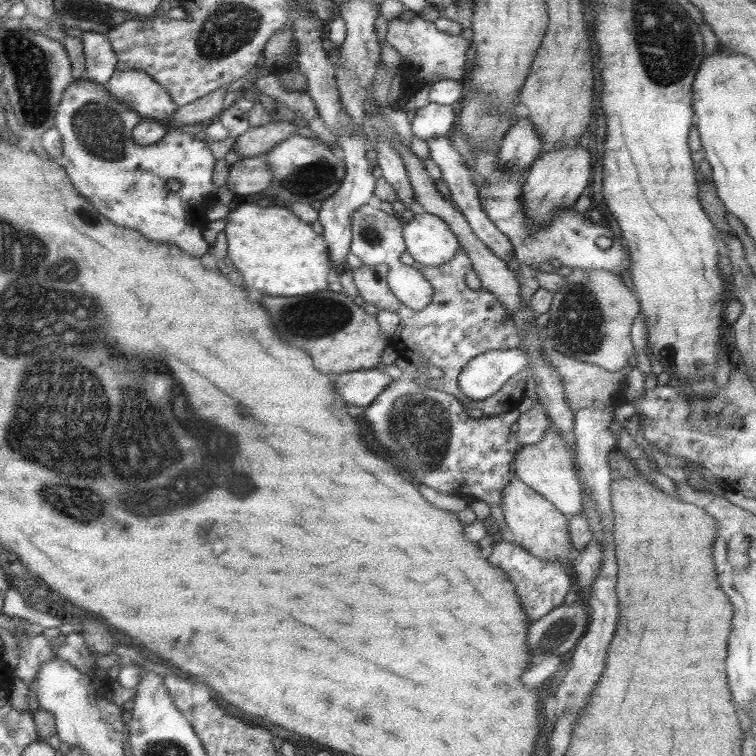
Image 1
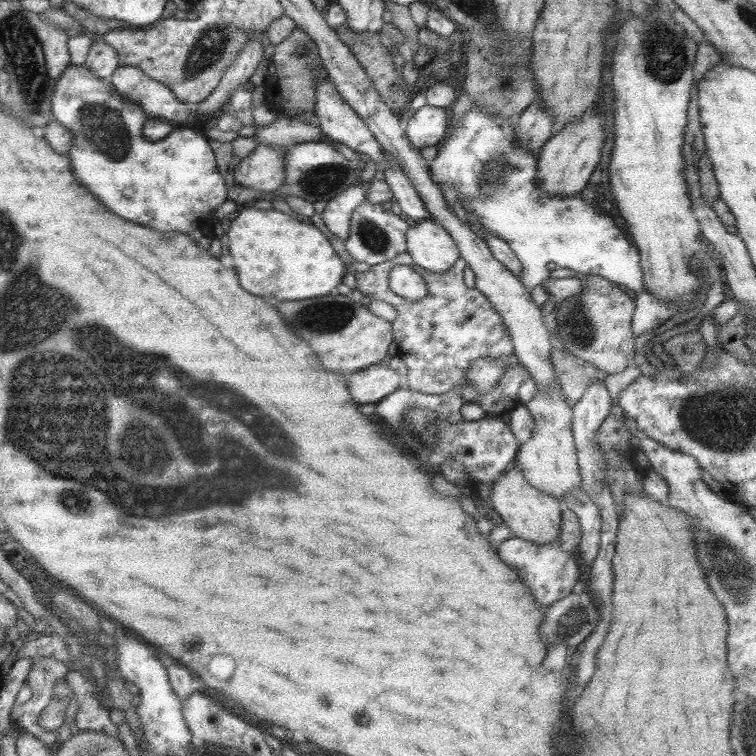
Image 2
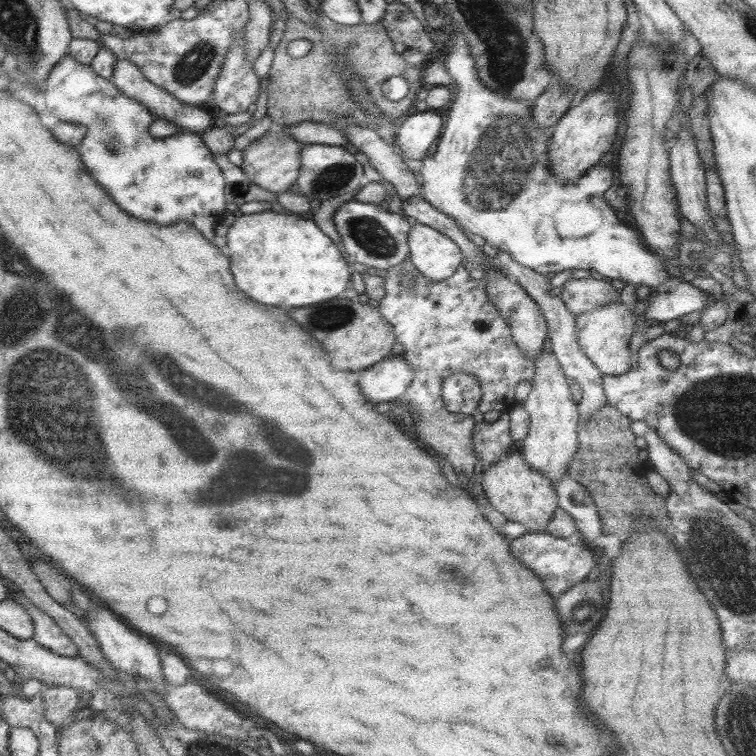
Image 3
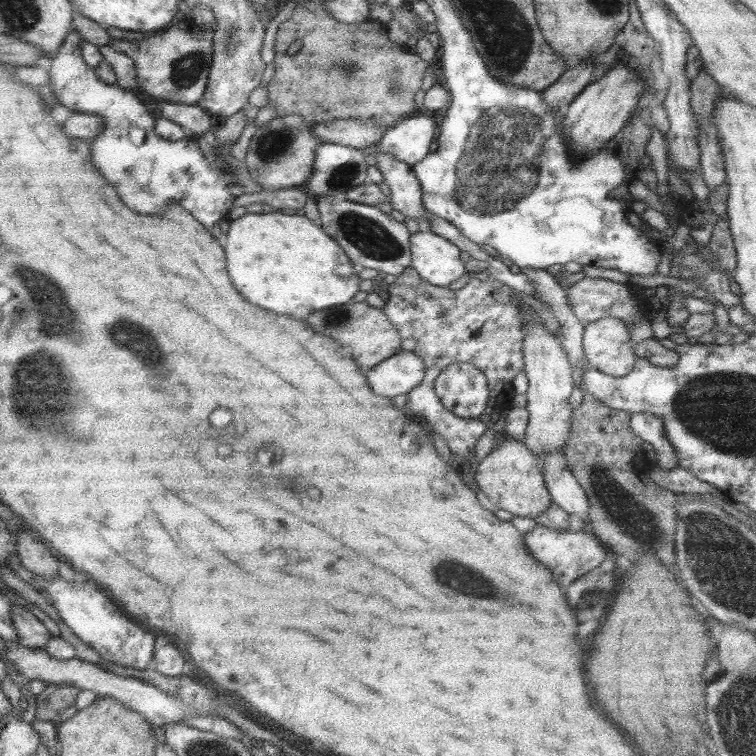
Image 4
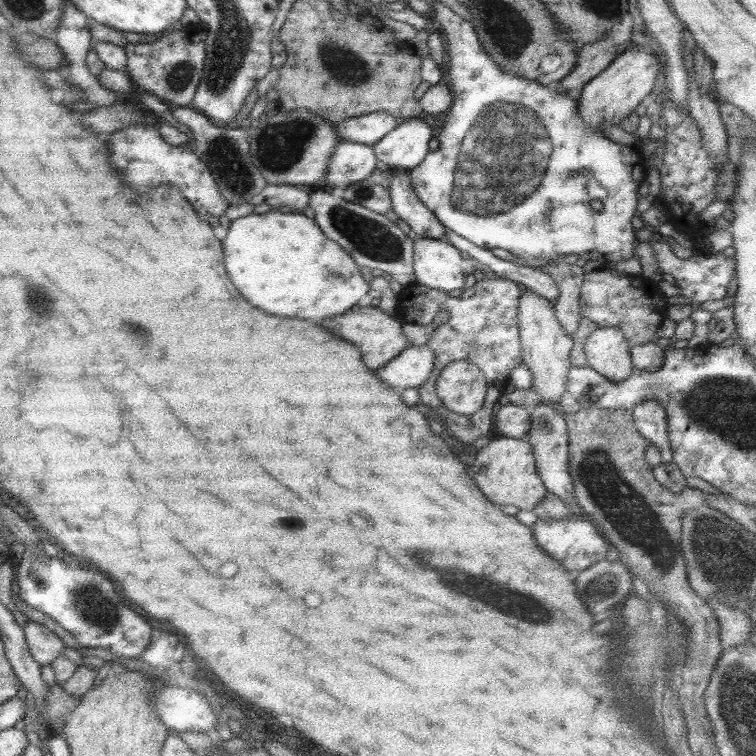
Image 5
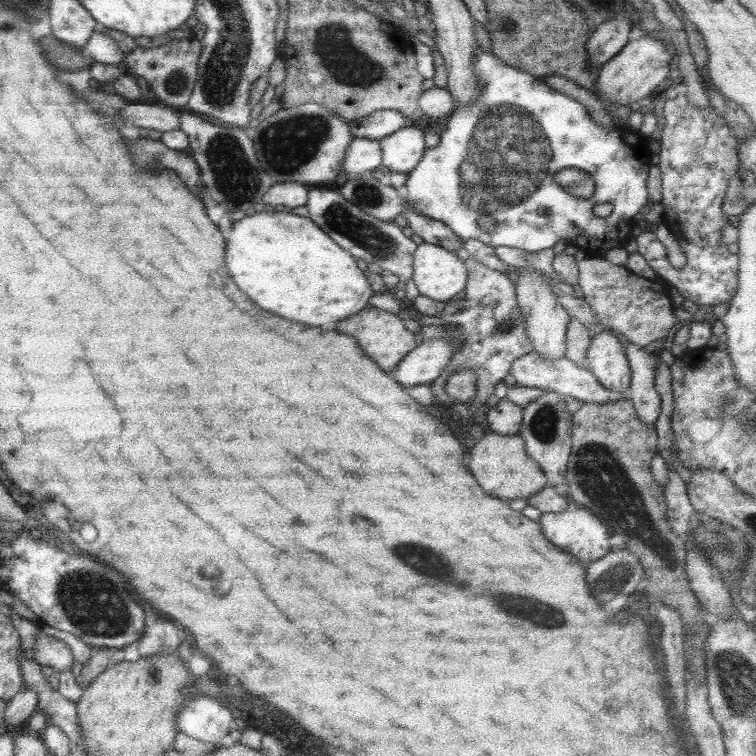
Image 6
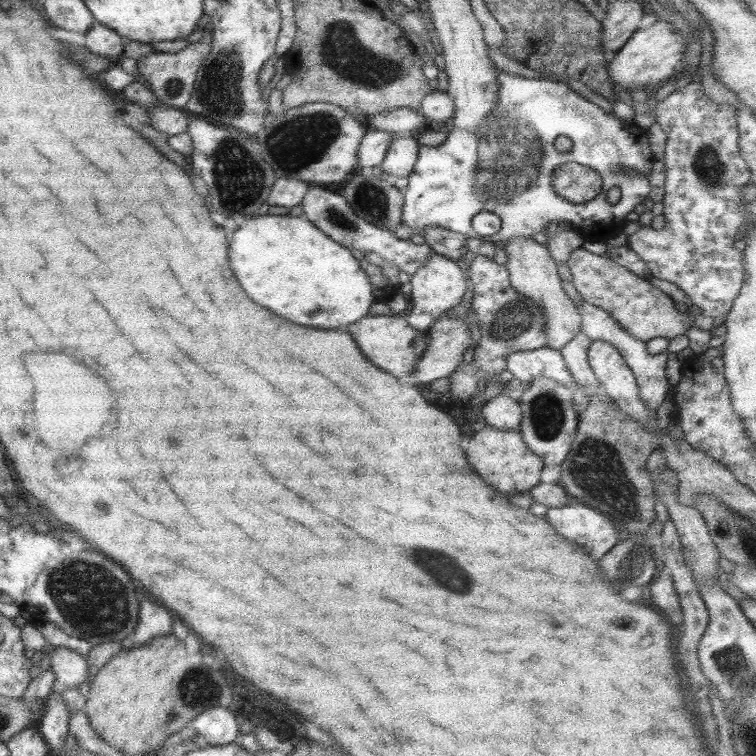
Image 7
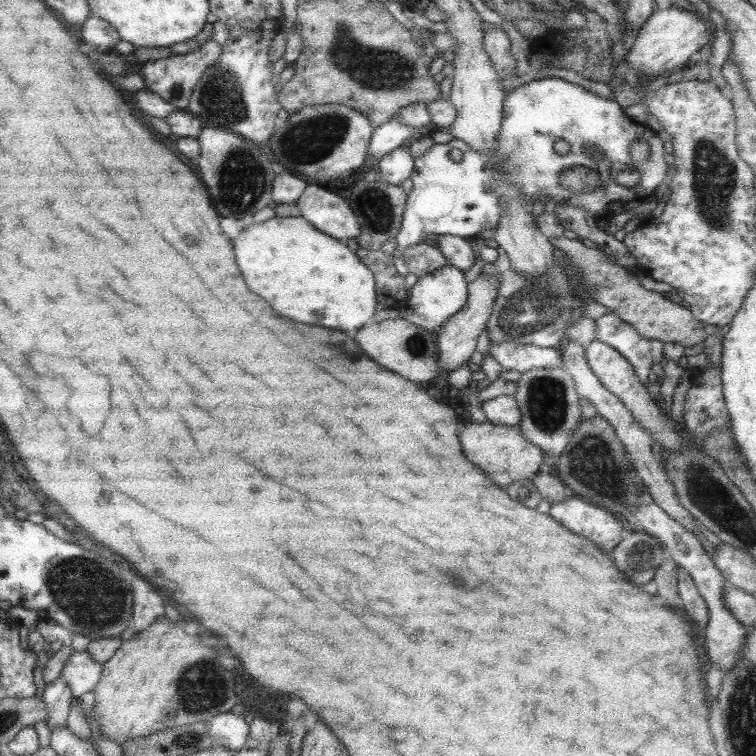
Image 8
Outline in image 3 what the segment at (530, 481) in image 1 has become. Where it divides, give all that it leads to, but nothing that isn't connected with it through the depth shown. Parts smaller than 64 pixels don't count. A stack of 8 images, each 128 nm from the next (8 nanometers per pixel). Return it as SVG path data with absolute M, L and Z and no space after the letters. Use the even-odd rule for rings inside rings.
M543 350L535 355L532 363L533 377L529 380L531 389L521 402L521 407L528 414L528 431L517 449L523 455L528 468L553 482L557 481L557 477L567 475L567 463L575 453L578 410L576 402L573 402L569 394L568 377L561 372L553 353Z

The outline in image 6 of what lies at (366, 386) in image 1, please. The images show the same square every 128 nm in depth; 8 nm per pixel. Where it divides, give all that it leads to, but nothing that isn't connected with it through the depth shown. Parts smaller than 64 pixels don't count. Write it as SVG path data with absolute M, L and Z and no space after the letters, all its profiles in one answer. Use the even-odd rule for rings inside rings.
M447 334L422 341L399 360L393 370L393 379L405 390L435 380L437 374L445 368L451 356L451 348L451 340Z

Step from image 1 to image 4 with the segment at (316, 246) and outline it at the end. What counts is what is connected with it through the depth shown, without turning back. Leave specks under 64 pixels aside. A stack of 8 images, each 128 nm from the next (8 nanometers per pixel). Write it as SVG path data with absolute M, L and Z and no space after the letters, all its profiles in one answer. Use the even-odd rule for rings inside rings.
M243 214L229 224L223 252L233 288L247 302L273 314L305 320L317 310L351 301L359 290L357 268L333 238L305 216Z

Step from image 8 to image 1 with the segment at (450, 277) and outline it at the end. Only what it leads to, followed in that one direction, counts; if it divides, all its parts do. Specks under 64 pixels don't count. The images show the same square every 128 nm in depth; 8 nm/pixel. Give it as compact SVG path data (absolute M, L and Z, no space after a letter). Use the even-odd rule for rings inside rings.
M417 214L402 226L405 253L423 266L439 266L458 250L458 242L445 222L429 214Z

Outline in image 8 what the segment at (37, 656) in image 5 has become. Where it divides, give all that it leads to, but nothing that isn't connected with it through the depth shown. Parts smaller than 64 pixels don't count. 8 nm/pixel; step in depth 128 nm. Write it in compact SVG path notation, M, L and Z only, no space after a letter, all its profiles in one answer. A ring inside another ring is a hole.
M86 651L71 652L60 677L70 689L72 697L79 697L95 689L101 677L102 665L94 662Z

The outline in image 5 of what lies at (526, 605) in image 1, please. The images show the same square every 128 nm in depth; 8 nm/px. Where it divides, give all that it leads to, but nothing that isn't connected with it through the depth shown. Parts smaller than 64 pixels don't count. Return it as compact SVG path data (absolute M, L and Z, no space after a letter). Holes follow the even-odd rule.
M571 516L571 519L537 519L530 527L535 543L572 575L605 559L605 552L610 548L610 544L597 531L598 528L587 518Z

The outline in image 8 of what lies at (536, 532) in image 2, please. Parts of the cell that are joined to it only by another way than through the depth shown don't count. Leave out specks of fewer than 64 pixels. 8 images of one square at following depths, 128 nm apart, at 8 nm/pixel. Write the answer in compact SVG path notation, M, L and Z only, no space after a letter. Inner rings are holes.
M489 422L483 424L467 424L459 432L459 442L463 448L463 456L471 460L477 468L483 468L485 476L502 489L515 480L532 479L538 472L545 455L539 447L527 442L519 426L503 426Z

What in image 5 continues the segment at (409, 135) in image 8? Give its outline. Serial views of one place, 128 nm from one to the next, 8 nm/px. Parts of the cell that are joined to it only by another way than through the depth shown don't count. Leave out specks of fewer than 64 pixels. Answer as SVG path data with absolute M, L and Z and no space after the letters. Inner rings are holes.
M345 141L335 144L331 156L329 156L329 162L327 162L327 170L323 174L323 184L317 184L317 186L327 186L329 189L339 188L347 189L349 185L355 184L370 177L371 171L375 168L376 158L373 154L373 149L369 145L348 143Z

